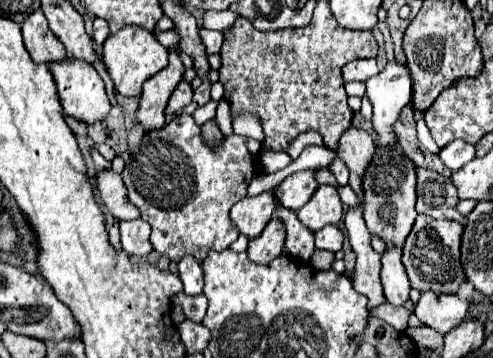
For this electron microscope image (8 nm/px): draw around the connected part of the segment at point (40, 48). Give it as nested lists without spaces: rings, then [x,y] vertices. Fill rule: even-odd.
[[[38,9],[34,11],[24,23],[22,23],[22,37],[24,37],[24,45],[30,53],[30,57],[36,63],[52,63],[56,59],[64,59],[66,57],[66,49],[64,45],[58,41],[58,37],[50,31],[48,21],[44,17],[44,13]]]

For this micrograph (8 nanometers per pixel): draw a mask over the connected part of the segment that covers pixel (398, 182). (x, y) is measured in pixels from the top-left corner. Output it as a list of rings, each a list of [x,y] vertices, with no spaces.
[[[376,149],[374,161],[364,175],[364,219],[372,235],[380,237],[384,243],[396,243],[402,247],[412,223],[416,219],[416,173],[414,163],[402,151],[380,151]]]

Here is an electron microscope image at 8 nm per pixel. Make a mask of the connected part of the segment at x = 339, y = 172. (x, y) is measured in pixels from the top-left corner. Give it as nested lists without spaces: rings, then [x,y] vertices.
[[[339,158],[335,159],[331,163],[329,170],[336,177],[339,186],[348,185],[350,173],[347,166],[342,160],[340,160]]]

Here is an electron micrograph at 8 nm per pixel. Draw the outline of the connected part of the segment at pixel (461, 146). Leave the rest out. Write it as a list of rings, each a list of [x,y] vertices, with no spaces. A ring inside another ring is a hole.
[[[456,139],[456,141],[448,143],[446,147],[442,147],[438,155],[440,155],[442,163],[444,163],[450,171],[458,171],[458,169],[462,169],[468,161],[474,159],[474,145]]]

